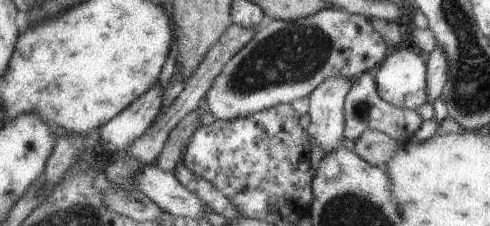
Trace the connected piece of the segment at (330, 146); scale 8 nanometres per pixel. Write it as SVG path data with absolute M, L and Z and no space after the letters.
M335 77L324 82L322 86L315 89L311 97L311 107L309 115L311 116L311 124L308 128L311 135L311 143L313 148L321 148L326 154L335 153L337 149L343 146L344 138L347 138L347 115L346 102L347 95L351 94L351 89L355 85L355 78Z

